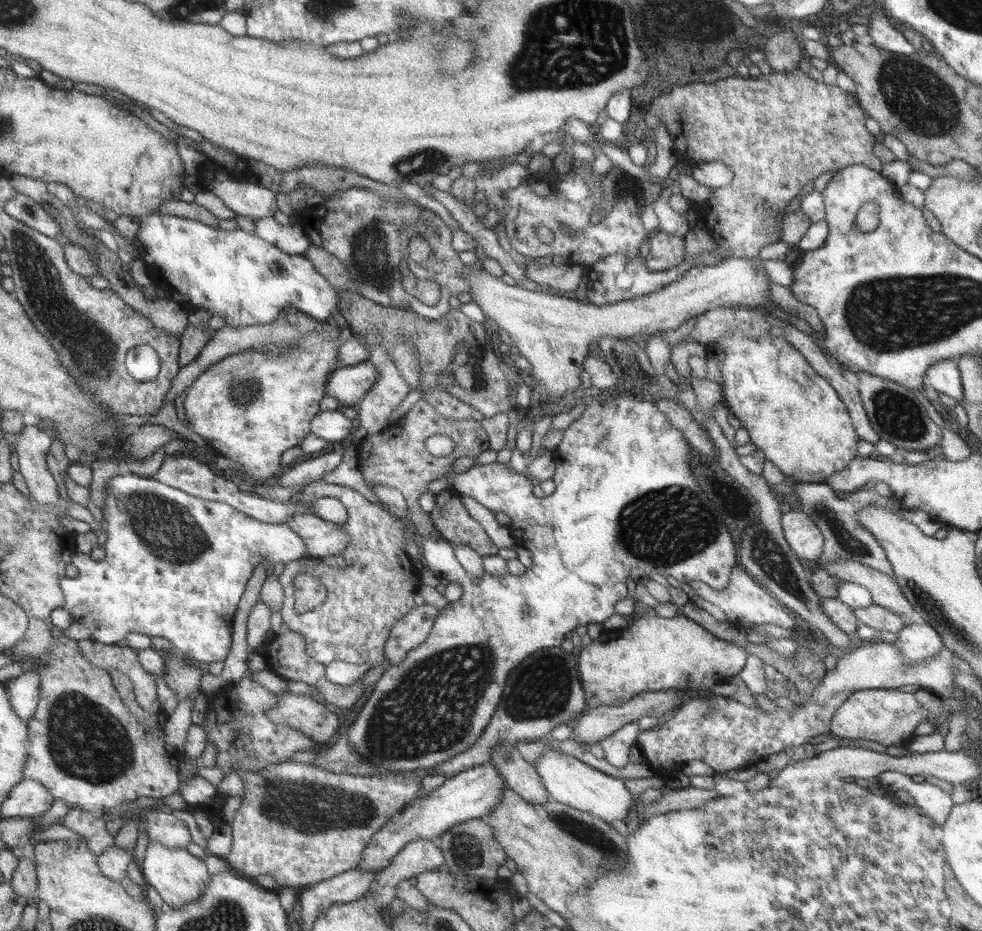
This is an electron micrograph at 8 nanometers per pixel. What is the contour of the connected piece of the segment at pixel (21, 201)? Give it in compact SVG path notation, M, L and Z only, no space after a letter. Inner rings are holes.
M18 193L16 198L6 202L6 210L32 229L49 235L50 238L63 241L62 229L56 219L50 217L41 203L34 201L29 195Z

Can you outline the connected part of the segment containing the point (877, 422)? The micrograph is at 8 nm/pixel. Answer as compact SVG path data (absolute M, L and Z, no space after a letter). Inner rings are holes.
M856 372L858 377L858 392L862 399L862 406L870 419L872 430L880 436L880 441L892 443L898 451L908 452L928 451L940 445L943 432L936 424L912 390L893 382L873 376L868 372Z

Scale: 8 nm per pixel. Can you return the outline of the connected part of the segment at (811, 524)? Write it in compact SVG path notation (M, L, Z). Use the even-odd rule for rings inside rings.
M790 510L784 513L782 523L784 537L798 555L809 567L814 567L822 557L824 535L816 522L808 519L808 513L800 510Z

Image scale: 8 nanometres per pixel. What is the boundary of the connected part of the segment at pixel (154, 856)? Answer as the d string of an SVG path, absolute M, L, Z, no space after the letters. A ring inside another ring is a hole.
M150 842L146 852L144 852L144 862L142 862L142 874L144 883L154 886L159 892L165 905L170 907L182 907L184 903L190 903L198 897L202 897L208 881L208 871L205 862L190 854L186 848L167 848L160 842Z

